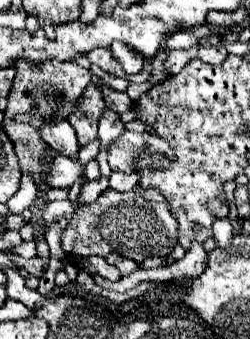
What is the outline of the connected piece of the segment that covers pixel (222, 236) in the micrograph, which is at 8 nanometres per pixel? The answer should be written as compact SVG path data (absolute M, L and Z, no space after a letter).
M225 219L225 223L217 223L217 225L215 225L215 237L213 237L213 241L215 241L215 245L217 245L219 249L229 245L229 241L231 241L231 237L233 237L231 231L233 231L233 227L231 227L229 219Z

